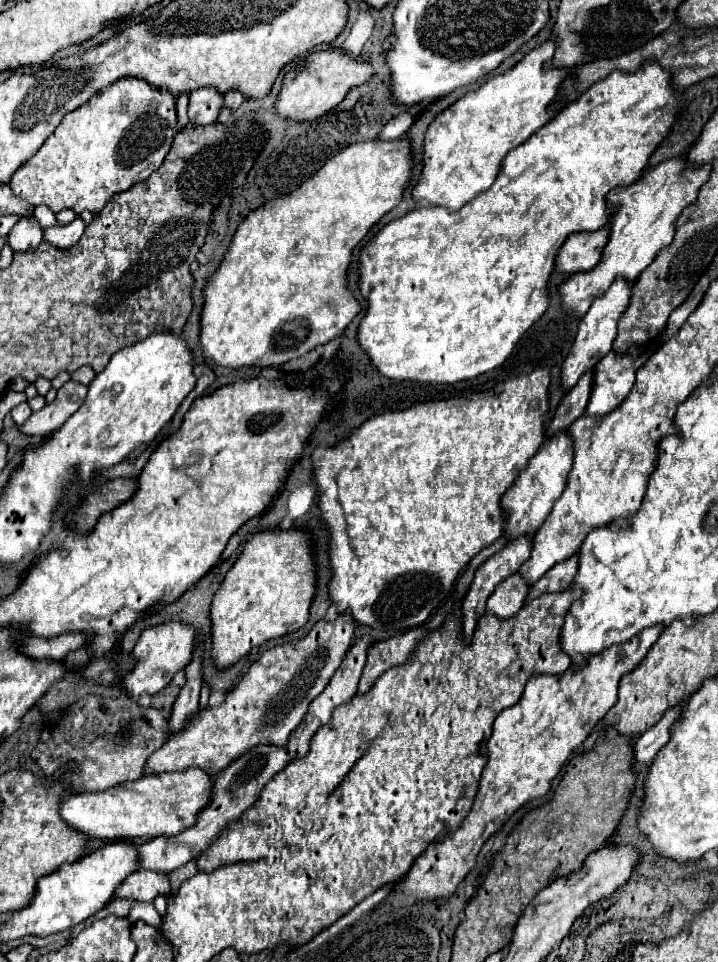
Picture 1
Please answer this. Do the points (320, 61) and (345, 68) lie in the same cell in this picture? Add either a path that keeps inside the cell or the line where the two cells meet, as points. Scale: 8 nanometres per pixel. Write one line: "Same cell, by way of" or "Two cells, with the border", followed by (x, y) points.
Same cell, by way of (335, 61)

